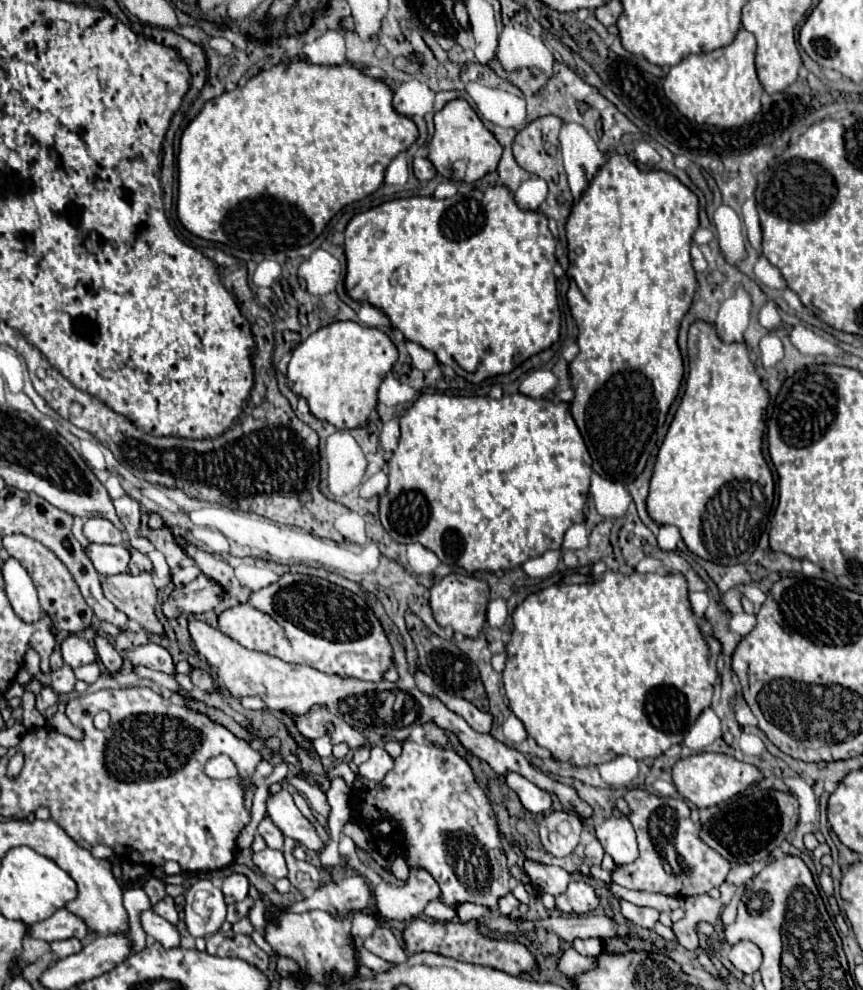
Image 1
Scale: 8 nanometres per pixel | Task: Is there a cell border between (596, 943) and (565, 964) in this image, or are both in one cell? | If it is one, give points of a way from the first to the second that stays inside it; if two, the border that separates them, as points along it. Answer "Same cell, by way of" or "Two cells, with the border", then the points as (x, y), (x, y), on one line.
Two cells, with the border (570, 945), (584, 956), (595, 957)

